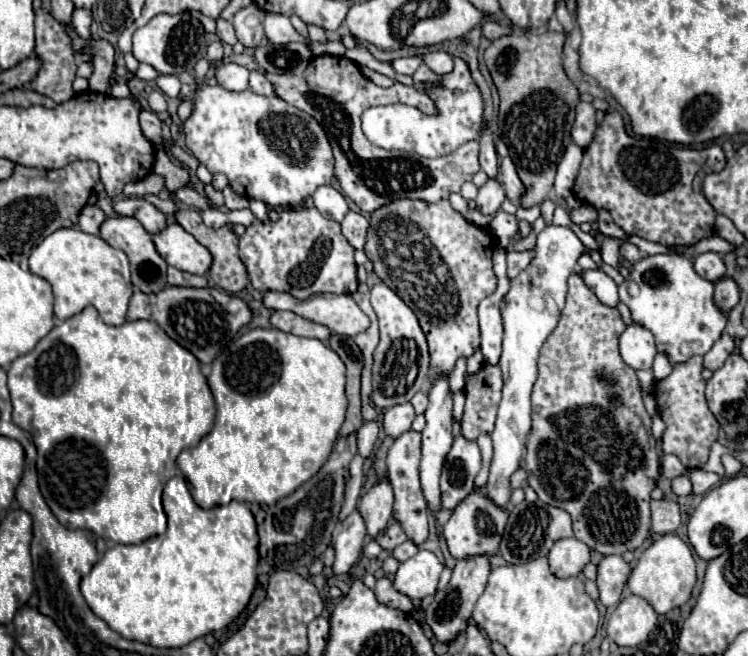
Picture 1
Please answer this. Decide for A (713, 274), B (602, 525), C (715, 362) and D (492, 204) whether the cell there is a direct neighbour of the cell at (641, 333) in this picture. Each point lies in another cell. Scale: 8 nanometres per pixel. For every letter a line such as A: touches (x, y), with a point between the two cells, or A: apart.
A: apart
B: touches (621, 354)
C: apart
D: apart

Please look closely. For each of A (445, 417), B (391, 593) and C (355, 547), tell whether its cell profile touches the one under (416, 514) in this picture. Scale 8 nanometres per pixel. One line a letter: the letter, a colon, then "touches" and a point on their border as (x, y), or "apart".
A: touches (419, 475)
B: apart
C: apart

